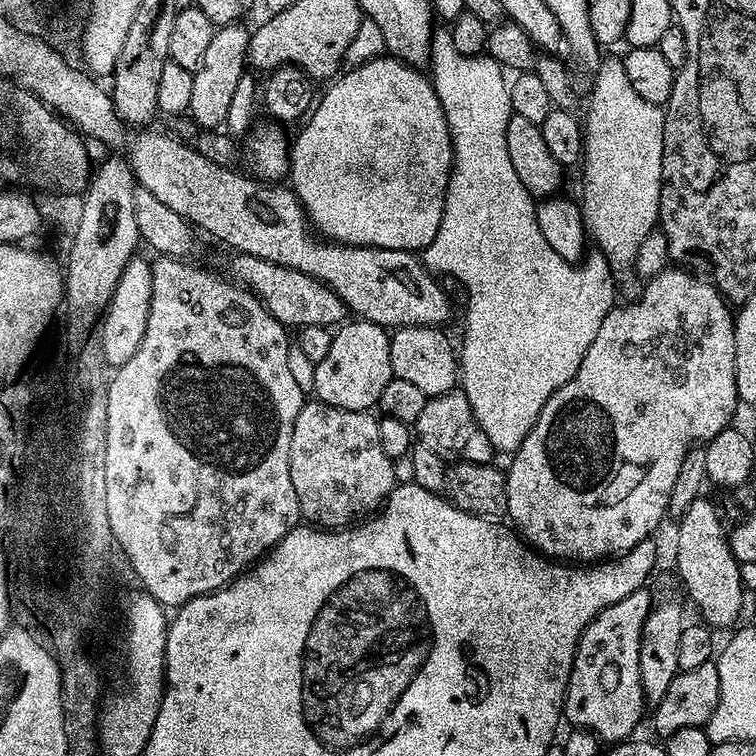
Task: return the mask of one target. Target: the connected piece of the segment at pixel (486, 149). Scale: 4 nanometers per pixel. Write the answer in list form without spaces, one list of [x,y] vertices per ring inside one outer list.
[[[436,30],[432,33],[431,68],[430,79],[438,94],[438,102],[442,102],[444,107],[448,129],[452,135],[452,173],[448,179],[448,189],[444,195],[440,229],[438,234],[434,234],[434,242],[430,242],[430,246],[422,249],[422,263],[433,274],[454,275],[465,284],[469,294],[466,307],[468,317],[464,320],[464,345],[459,345],[458,348],[460,366],[458,384],[466,394],[470,410],[474,414],[482,434],[491,442],[493,449],[497,453],[508,452],[507,454],[512,454],[522,446],[522,442],[526,438],[526,434],[530,434],[534,422],[538,422],[538,414],[542,414],[542,406],[546,406],[549,398],[559,388],[566,386],[566,382],[570,382],[570,378],[574,378],[574,374],[578,374],[578,366],[582,366],[582,358],[586,358],[586,350],[590,346],[590,342],[594,342],[594,334],[598,334],[598,326],[602,326],[602,318],[606,318],[606,314],[612,311],[617,303],[616,289],[618,289],[618,283],[612,276],[612,270],[603,253],[597,250],[589,251],[579,264],[574,265],[566,262],[566,258],[562,258],[562,254],[557,254],[550,247],[550,242],[546,242],[546,238],[542,238],[542,230],[538,230],[538,218],[536,217],[537,201],[528,195],[526,186],[522,186],[522,182],[518,182],[518,174],[514,171],[514,165],[510,163],[510,153],[506,151],[506,126],[514,113],[508,93],[510,84],[507,79],[504,81],[505,69],[500,66],[497,60],[492,59],[487,54],[467,56],[460,53],[454,47],[454,38],[451,31],[448,30],[444,30],[444,32]]]

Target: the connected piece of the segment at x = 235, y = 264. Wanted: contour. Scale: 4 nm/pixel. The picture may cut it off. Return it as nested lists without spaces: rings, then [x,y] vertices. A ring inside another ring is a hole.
[[[243,254],[233,257],[231,275],[243,287],[251,290],[264,304],[264,309],[280,324],[299,330],[306,326],[332,328],[345,323],[346,309],[342,298],[338,298],[338,294],[334,294],[334,290],[327,288],[320,280],[310,278],[308,274],[302,274],[293,268],[266,262],[262,258]]]

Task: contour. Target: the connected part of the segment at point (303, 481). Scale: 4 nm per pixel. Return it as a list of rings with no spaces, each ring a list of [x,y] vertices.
[[[319,402],[305,403],[304,409],[298,414],[294,422],[294,434],[290,438],[290,482],[294,482],[294,494],[298,494],[298,506],[300,507],[301,517],[309,525],[315,526],[320,530],[339,530],[355,525],[365,518],[371,517],[388,499],[392,489],[396,487],[398,481],[396,478],[396,466],[393,460],[386,458],[382,451],[382,446],[378,442],[378,426],[380,420],[372,417],[371,411],[355,412],[354,410],[342,410],[341,408],[331,408],[328,404]]]

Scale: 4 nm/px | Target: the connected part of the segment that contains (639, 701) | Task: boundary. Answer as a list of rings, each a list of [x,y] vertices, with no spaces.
[[[641,590],[630,594],[622,598],[622,602],[614,602],[614,606],[599,612],[584,627],[584,633],[576,647],[574,666],[568,679],[568,693],[564,696],[563,719],[567,723],[569,720],[573,729],[594,733],[601,742],[623,742],[629,739],[644,716],[646,701],[638,674],[638,650],[644,620],[654,607],[653,597],[648,597],[646,593],[647,591]]]

